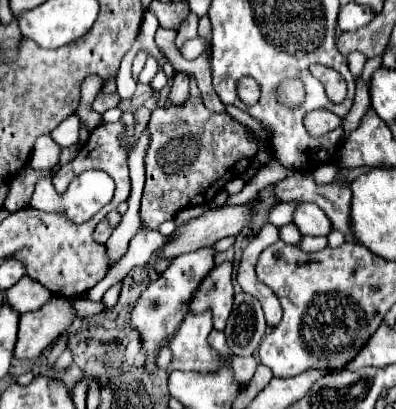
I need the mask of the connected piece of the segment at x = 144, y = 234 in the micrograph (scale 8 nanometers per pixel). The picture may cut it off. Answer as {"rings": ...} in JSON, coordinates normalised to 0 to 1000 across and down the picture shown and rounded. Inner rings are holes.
{"rings":[[[356,550],[343,575],[326,594],[323,614],[308,633],[273,658],[273,672],[222,711],[222,731],[253,736],[263,716],[308,687],[326,663],[346,650],[374,643],[379,631],[399,606],[419,594],[422,577],[409,575],[396,562],[381,562]]]}

